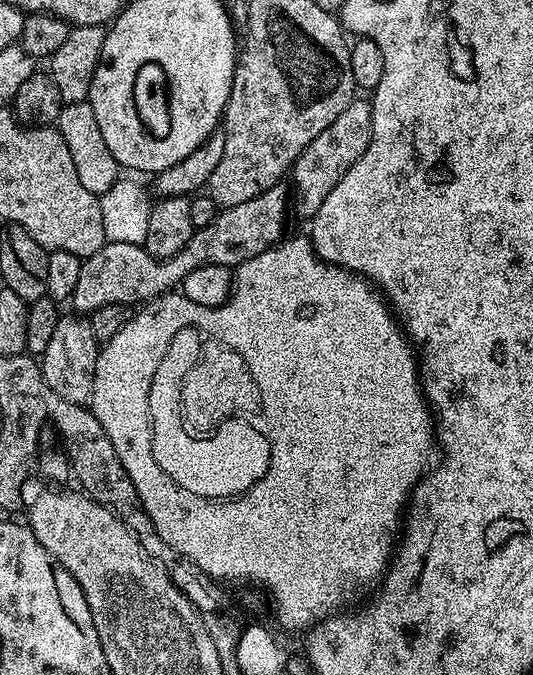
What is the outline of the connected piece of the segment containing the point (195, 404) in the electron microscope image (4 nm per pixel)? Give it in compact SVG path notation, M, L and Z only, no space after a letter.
M210 344L206 348L206 354L204 354L204 360L200 362L200 366L190 374L188 382L186 382L186 390L184 390L184 424L186 424L186 430L190 434L202 434L206 432L208 428L212 428L220 418L224 418L226 414L246 406L248 408L248 414L252 414L252 410L262 410L258 414L258 420L262 420L264 424L270 423L269 410L264 405L264 392L260 392L259 381L256 380L256 372L254 372L254 380L250 380L250 376L246 374L246 364L248 364L248 356L244 356L244 352L236 354L234 352L234 370L236 372L242 372L242 382L234 382L232 376L228 380L228 376L224 376L224 350L228 348L222 348L222 344Z

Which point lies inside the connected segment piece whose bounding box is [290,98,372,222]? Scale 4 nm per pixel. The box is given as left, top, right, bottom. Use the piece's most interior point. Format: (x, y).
(320, 167)

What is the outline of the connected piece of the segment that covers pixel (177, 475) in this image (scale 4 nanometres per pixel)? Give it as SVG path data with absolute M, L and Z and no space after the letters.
M193 328L178 330L166 354L162 356L158 369L151 380L149 407L151 418L151 454L158 466L176 485L184 490L200 494L225 494L244 490L256 482L267 464L267 445L250 428L239 434L235 430L225 434L224 440L209 444L194 444L179 429L177 420L177 393L180 377L188 371L189 364L196 359L197 341Z

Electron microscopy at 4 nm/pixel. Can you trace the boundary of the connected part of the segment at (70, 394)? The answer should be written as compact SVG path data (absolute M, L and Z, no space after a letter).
M80 314L61 315L58 327L50 338L50 346L46 346L39 361L40 371L48 383L49 393L53 397L61 396L61 401L72 406L84 406L91 401L94 390L94 370L100 357L101 345L98 343L91 319Z

